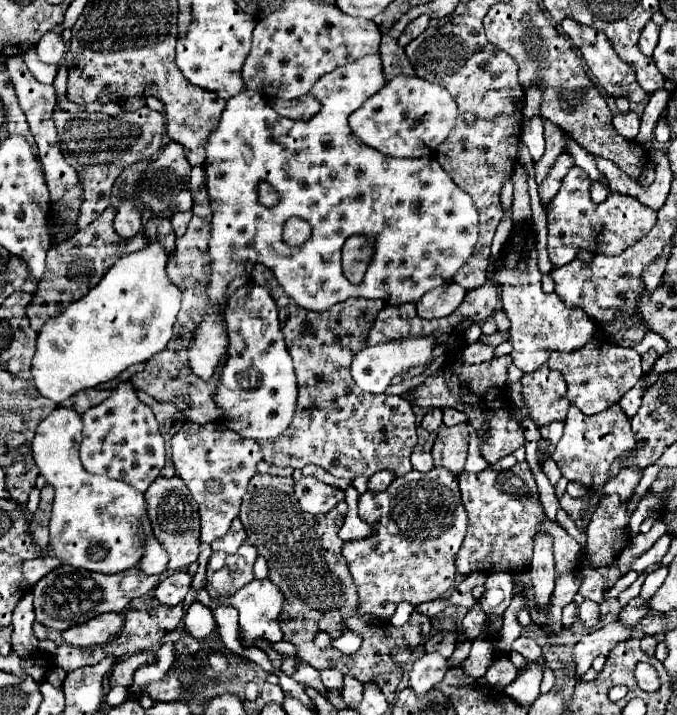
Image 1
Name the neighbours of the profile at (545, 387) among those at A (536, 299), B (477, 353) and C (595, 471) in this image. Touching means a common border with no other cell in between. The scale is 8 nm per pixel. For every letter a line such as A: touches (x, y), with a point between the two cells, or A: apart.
A: touches (535, 369)
B: apart
C: touches (566, 412)

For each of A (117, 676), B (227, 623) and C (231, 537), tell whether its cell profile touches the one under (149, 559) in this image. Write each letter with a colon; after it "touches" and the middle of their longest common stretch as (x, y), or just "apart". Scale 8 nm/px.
A: apart
B: apart
C: apart

